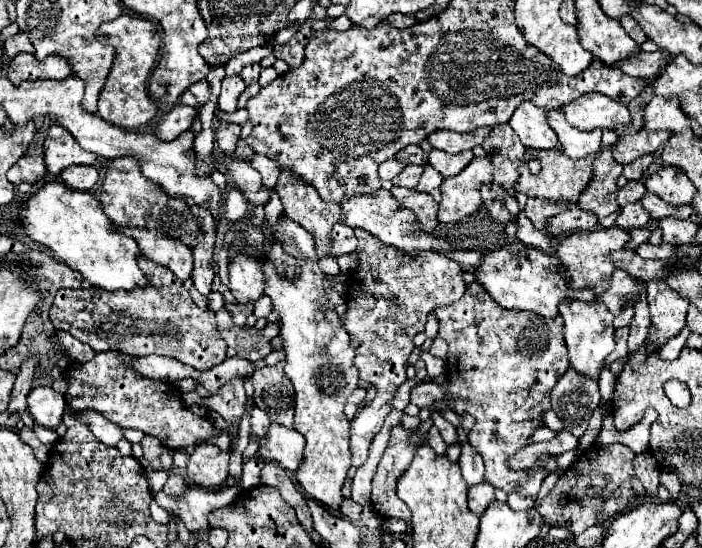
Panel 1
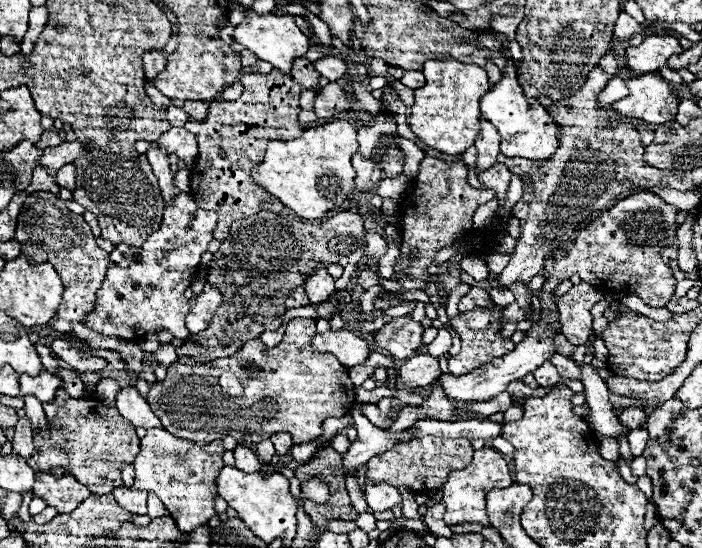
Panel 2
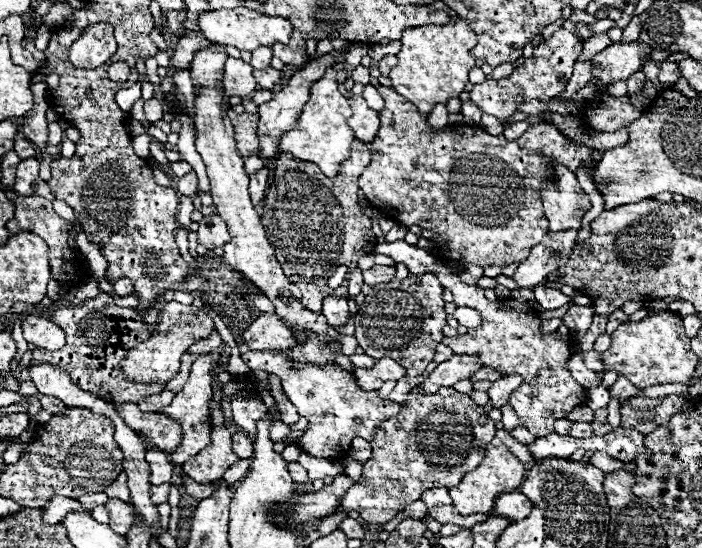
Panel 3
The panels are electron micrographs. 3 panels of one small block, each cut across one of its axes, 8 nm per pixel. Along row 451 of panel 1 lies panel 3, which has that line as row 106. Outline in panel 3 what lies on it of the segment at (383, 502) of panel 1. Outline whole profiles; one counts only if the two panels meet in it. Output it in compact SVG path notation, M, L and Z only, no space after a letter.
M380 86L378 88L380 96L384 98L386 106L384 110L380 110L380 130L376 134L376 138L370 142L370 154L372 154L372 160L370 160L370 166L364 170L364 174L360 176L360 190L364 192L364 196L370 200L372 206L376 208L382 208L388 212L390 218L394 218L396 222L404 224L404 226L420 226L424 230L432 230L436 234L440 234L444 240L438 240L438 252L442 258L448 258L448 260L456 260L458 264L476 264L476 266L506 266L506 264L512 264L512 262L522 262L528 252L544 238L544 234L548 232L548 220L544 218L544 210L542 210L542 198L540 198L540 184L542 182L552 182L556 180L554 176L554 164L564 164L568 170L576 172L576 170L584 170L592 180L594 180L594 172L596 172L596 160L592 160L592 148L588 146L576 146L570 138L566 138L560 130L556 130L552 124L532 124L520 138L516 140L506 140L504 136L490 136L486 130L482 130L480 126L468 126L468 124L462 124L462 126L446 126L446 128L440 128L440 130L434 130L430 124L428 124L428 116L420 114L418 108L408 102L404 96L400 96L398 92L394 92L392 88L386 88L386 86Z

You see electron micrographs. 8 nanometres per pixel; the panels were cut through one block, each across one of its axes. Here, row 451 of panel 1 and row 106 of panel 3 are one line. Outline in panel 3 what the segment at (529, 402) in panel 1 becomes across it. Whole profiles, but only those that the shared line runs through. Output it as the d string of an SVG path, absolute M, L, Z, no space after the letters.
M560 28L554 32L546 42L538 44L534 48L534 54L524 60L508 78L502 80L484 80L482 84L476 84L470 92L470 102L476 104L484 114L490 114L498 118L502 124L508 124L512 114L522 102L530 100L552 100L556 98L568 84L568 78L572 74L572 66L582 52L582 42L568 30Z

